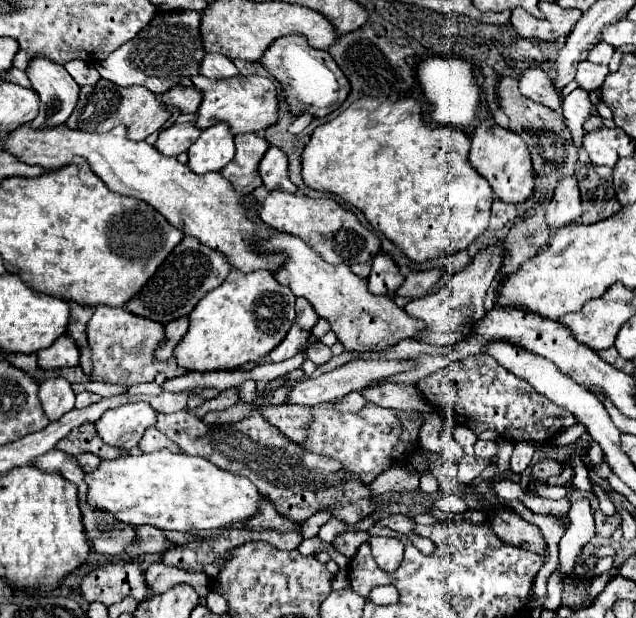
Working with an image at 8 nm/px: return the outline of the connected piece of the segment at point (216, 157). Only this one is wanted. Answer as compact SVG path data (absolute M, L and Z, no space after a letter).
M218 123L202 131L188 149L188 167L194 173L220 171L234 159L234 135L226 123Z

